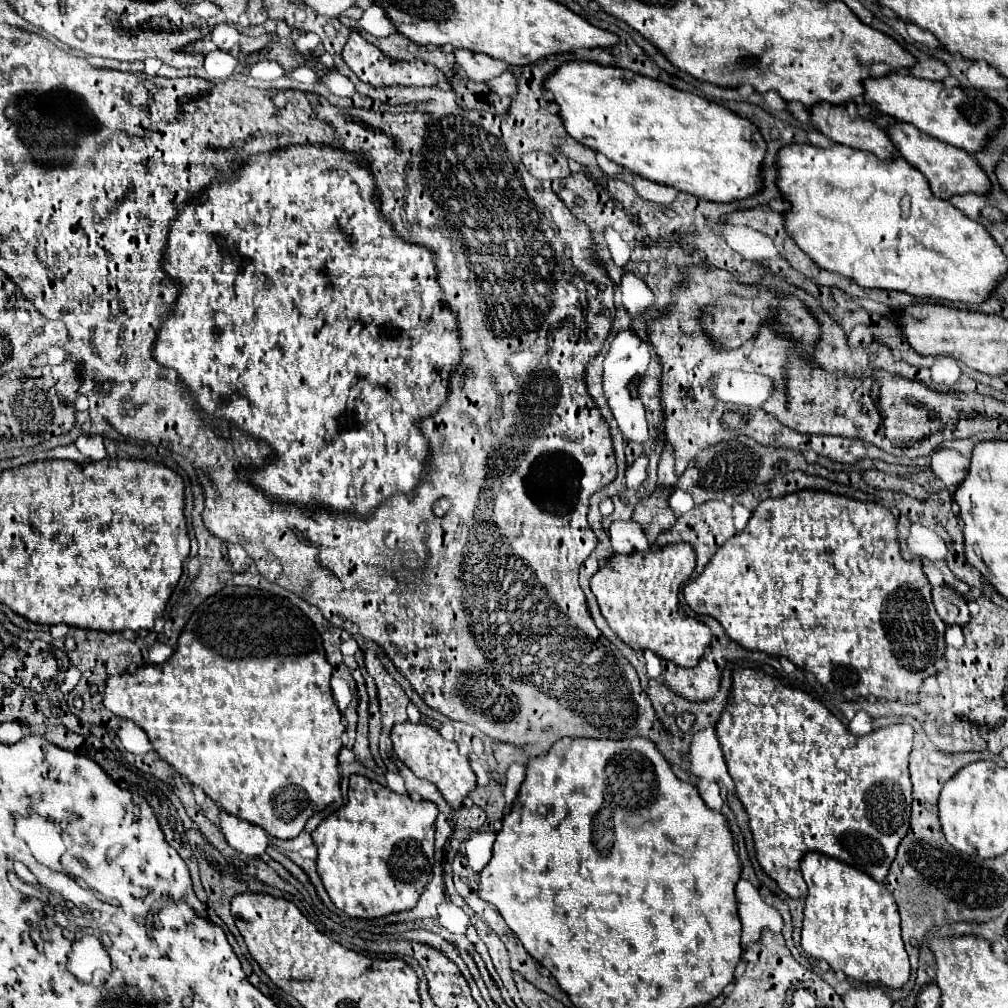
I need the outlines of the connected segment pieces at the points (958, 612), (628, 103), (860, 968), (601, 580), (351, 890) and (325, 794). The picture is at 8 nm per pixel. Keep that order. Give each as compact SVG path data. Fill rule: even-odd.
M942 584L932 590L932 600L934 606L940 614L940 618L950 626L950 624L960 624L964 626L970 620L968 612L968 602L950 586Z
M566 62L548 78L546 90L550 90L554 94L554 102L560 104L560 118L572 138L596 152L602 152L636 176L712 202L742 200L762 190L766 140L748 118L734 114L726 106L708 102L702 96L678 90L660 80L652 80L624 68L600 66L596 62Z
M808 852L800 860L802 876L808 884L808 896L804 906L804 926L802 926L802 948L810 958L826 960L832 970L842 970L848 978L866 984L880 984L886 988L902 988L910 978L908 954L900 936L900 916L894 896L882 882L876 882L868 874L852 868L836 858L820 852Z
M686 542L660 550L634 552L630 556L614 554L606 568L598 570L590 588L598 598L602 616L610 628L634 650L652 650L658 658L678 666L696 666L706 646L710 644L710 628L696 618L690 618L680 604L680 584L692 576L696 566L694 548Z
M352 774L348 804L312 832L318 846L318 876L334 906L354 918L380 918L414 908L432 876L436 816L438 808L432 802L416 802Z
M226 586L218 594L206 598L190 616L186 622L184 632L178 638L176 652L172 658L164 664L148 664L140 666L134 674L116 674L106 680L106 694L104 694L104 706L126 720L132 720L138 724L152 748L160 754L162 760L166 760L170 766L174 766L182 776L190 778L190 784L202 788L206 796L210 796L222 810L226 810L232 816L238 816L242 820L248 820L256 826L262 826L270 836L280 838L280 840L290 840L296 838L306 820L324 810L326 806L340 802L340 774L338 774L338 752L342 748L342 732L344 732L344 722L342 714L332 698L330 690L330 676L332 676L332 666L324 656L322 648L322 638L310 618L292 602L286 598L280 598L276 594L270 594L266 590L256 590L256 588L244 588L244 586Z

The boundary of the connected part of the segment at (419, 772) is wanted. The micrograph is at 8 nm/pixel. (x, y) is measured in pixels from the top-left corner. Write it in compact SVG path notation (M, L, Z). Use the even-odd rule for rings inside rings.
M412 722L396 724L390 736L392 736L394 752L398 760L402 760L402 764L406 764L418 778L432 782L454 810L460 808L462 800L470 794L472 786L476 786L476 774L472 772L468 758L460 754L458 744L444 740L438 730L422 722L420 724L412 724Z

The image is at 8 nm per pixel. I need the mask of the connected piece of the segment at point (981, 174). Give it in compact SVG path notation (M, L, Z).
M898 122L894 126L888 126L886 132L892 138L894 146L898 148L900 156L906 158L914 168L918 168L928 178L930 188L938 198L948 200L954 194L960 194L960 196L962 194L984 196L984 194L990 192L992 184L990 184L988 174L982 170L978 160L972 154L968 154L966 150L950 146L950 144L938 140L938 138L932 138L930 134L922 134L916 126L910 126L906 122Z

